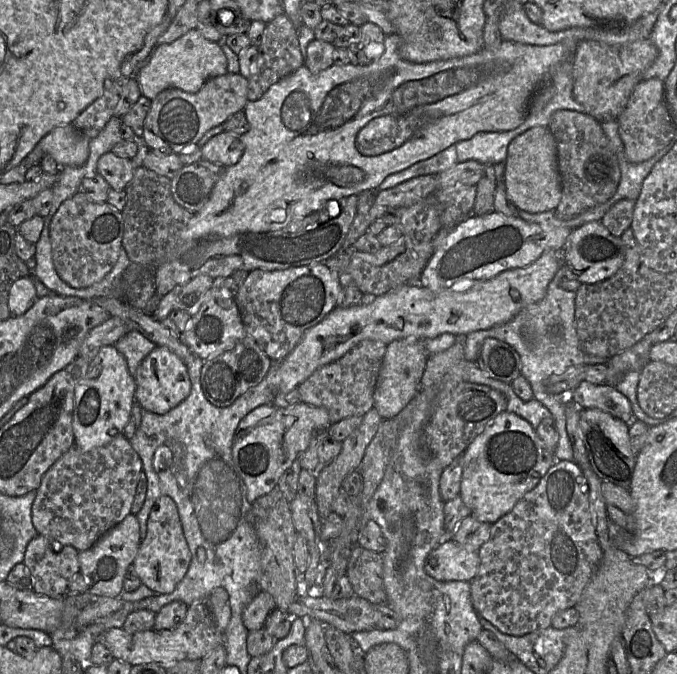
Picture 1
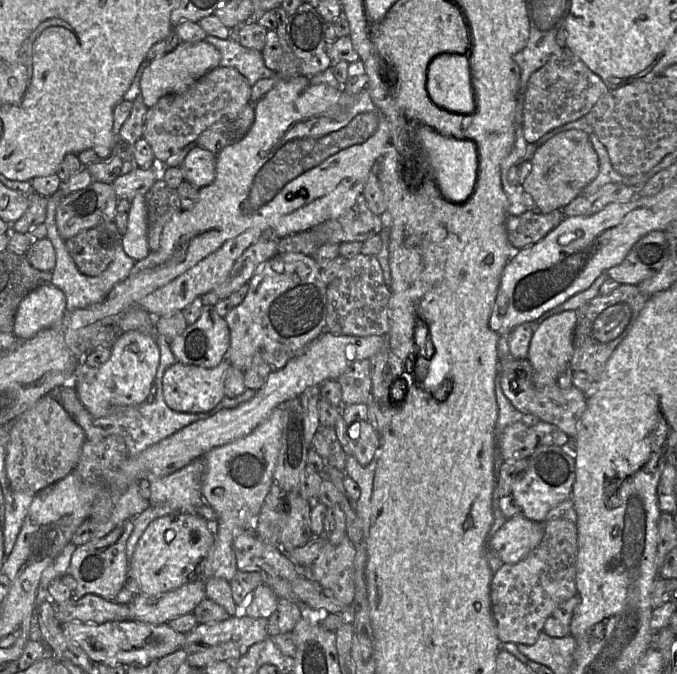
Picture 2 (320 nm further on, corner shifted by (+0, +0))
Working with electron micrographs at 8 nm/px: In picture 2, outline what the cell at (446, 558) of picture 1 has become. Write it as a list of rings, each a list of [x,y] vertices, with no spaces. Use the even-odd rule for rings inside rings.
[[[516,515],[489,538],[488,549],[503,563],[517,563],[526,558],[541,542],[544,535],[543,523]]]

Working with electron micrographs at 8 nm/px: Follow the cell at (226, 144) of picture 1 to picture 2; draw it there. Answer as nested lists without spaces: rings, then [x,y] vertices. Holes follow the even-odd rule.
[[[196,146],[185,157],[180,168],[185,181],[201,189],[212,184],[215,180],[216,155]]]

